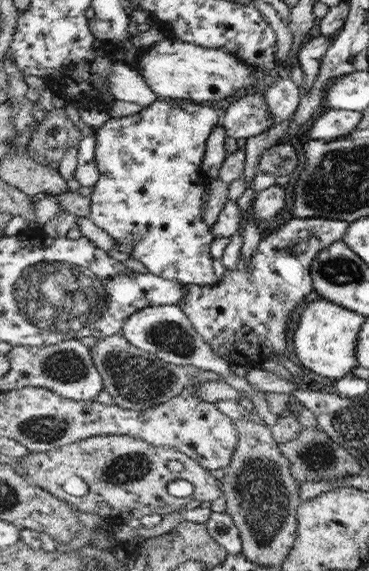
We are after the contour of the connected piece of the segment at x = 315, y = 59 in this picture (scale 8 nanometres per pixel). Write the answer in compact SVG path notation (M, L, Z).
M317 34L301 49L298 60L305 74L303 87L300 88L301 96L308 94L308 89L314 84L320 70L321 60L331 44L327 36Z

